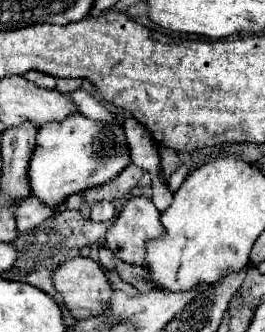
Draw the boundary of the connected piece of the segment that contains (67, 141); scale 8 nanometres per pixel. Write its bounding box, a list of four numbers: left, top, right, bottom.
[27,112,131,214]

